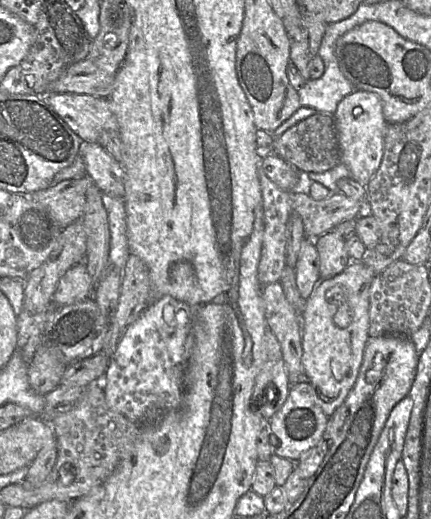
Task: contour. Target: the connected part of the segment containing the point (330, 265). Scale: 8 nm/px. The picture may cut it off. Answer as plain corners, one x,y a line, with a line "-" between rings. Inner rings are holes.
334,230
322,234
315,240
320,259
321,279
336,276
352,262
345,240

